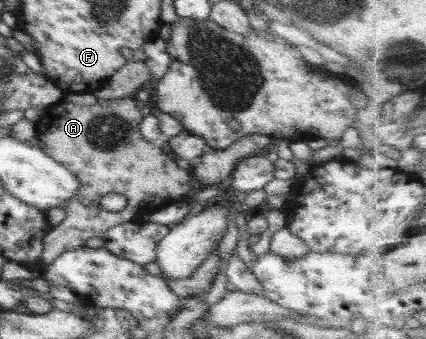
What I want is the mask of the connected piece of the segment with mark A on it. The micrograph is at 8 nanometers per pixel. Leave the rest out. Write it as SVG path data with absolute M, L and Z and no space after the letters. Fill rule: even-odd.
M127 96L121 99L99 100L95 105L89 105L89 107L68 103L63 99L61 102L51 105L45 111L38 125L40 149L61 165L67 166L69 171L73 172L81 182L81 189L77 191L77 195L73 195L69 204L59 208L67 213L65 220L59 225L51 227L49 233L45 234L41 265L47 266L49 263L53 263L58 255L84 246L87 239L99 236L105 230L115 227L119 223L134 221L145 215L155 213L155 211L165 208L179 199L190 197L197 189L197 183L193 180L190 169L179 167L177 158L188 159L192 162L201 158L208 150L205 139L184 130L180 135L168 139L167 145L170 149L165 152L142 137L139 125L145 115L141 108L142 104L135 99L135 96ZM107 193L123 195L127 199L127 206L117 214L107 212L100 205L101 198Z

